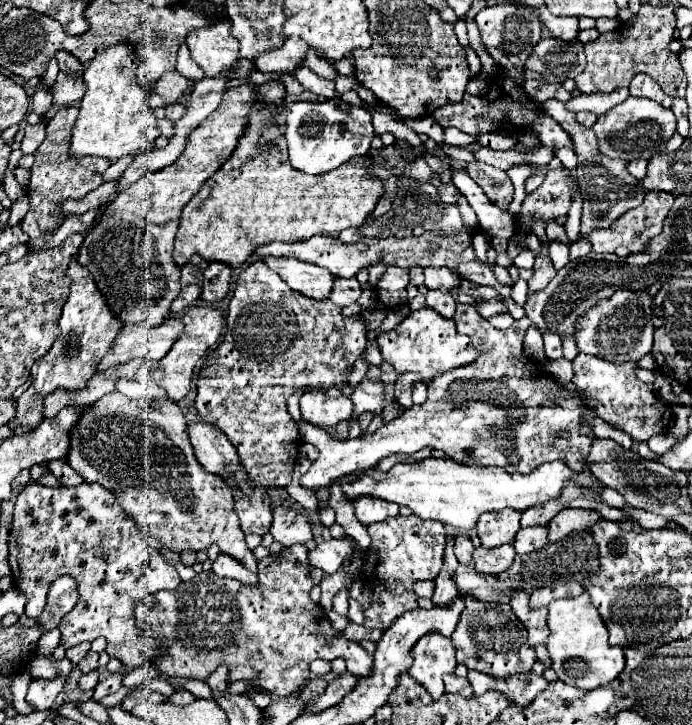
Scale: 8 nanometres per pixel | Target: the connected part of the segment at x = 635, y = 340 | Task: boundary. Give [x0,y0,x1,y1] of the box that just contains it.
[576,288,652,364]

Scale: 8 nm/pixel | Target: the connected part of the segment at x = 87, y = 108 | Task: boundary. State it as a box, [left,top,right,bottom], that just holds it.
[72,42,160,160]

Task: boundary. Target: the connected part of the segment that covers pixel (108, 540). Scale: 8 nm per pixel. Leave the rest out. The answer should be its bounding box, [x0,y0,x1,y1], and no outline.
[8,482,182,670]

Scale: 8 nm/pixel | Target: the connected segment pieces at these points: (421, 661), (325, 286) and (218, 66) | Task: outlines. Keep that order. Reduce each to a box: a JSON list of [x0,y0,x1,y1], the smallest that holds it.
[[408,632,456,698],[264,258,334,300],[186,18,238,76]]

